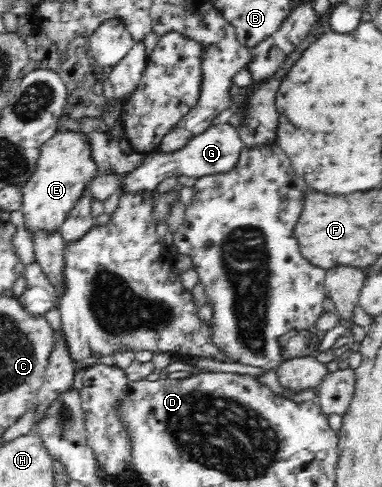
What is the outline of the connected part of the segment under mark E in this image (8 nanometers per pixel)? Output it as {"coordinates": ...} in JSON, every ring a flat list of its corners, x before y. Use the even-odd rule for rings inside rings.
{"coordinates":[[72,125,66,131,56,132,42,145,37,163,36,173,22,187,25,228,29,234,37,230,60,231,62,221,98,175,89,137,81,131,75,131]]}

